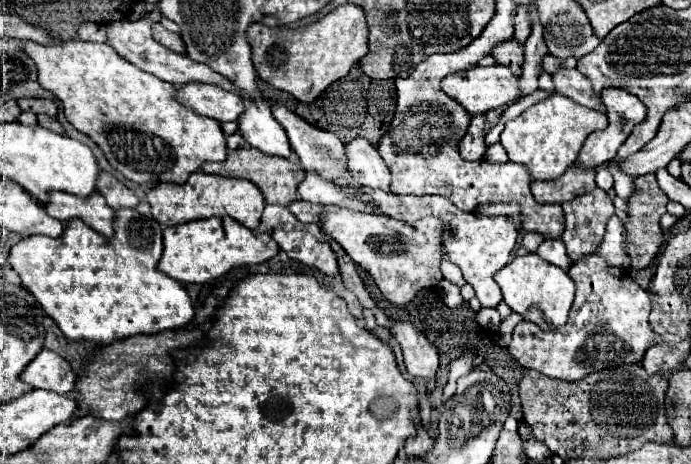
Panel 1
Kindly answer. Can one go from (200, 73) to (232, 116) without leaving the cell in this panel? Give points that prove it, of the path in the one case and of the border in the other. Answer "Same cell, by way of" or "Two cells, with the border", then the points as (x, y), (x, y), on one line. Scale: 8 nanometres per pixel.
Two cells, with the border (177, 87), (193, 83), (209, 84), (212, 86), (219, 86), (221, 89), (227, 90), (228, 92), (238, 93), (239, 95), (241, 95)

